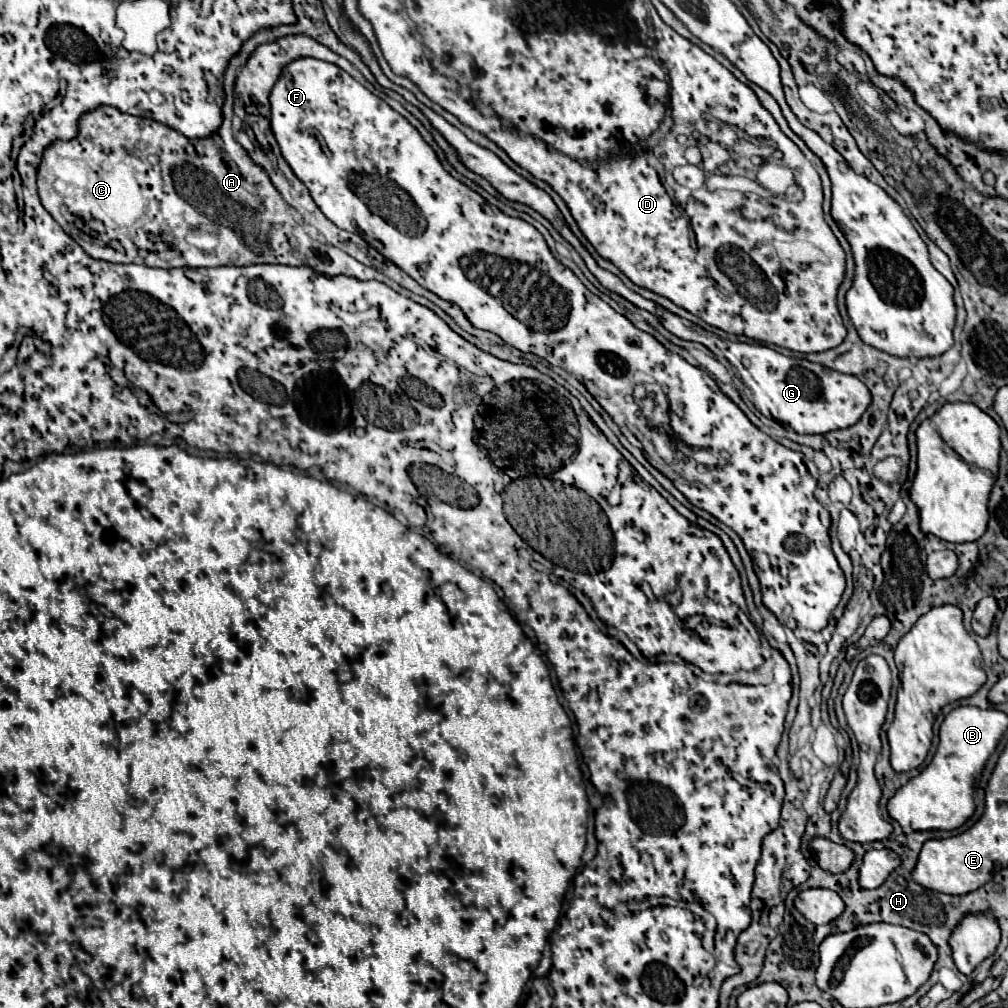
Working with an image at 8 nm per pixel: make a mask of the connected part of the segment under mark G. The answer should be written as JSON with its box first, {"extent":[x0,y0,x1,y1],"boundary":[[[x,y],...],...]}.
{"extent":[663,308,871,434],"boundary":[[[663,308],[663,326],[673,332],[677,338],[699,342],[707,346],[715,356],[723,356],[729,360],[733,368],[739,368],[737,376],[745,382],[745,386],[753,392],[755,408],[785,426],[791,426],[797,434],[827,434],[831,430],[853,426],[871,402],[871,394],[867,386],[851,376],[837,370],[831,370],[821,364],[813,364],[805,358],[789,358],[775,352],[769,346],[760,343],[747,344],[739,341],[726,341],[713,332],[703,330],[701,326],[671,314]]]}

